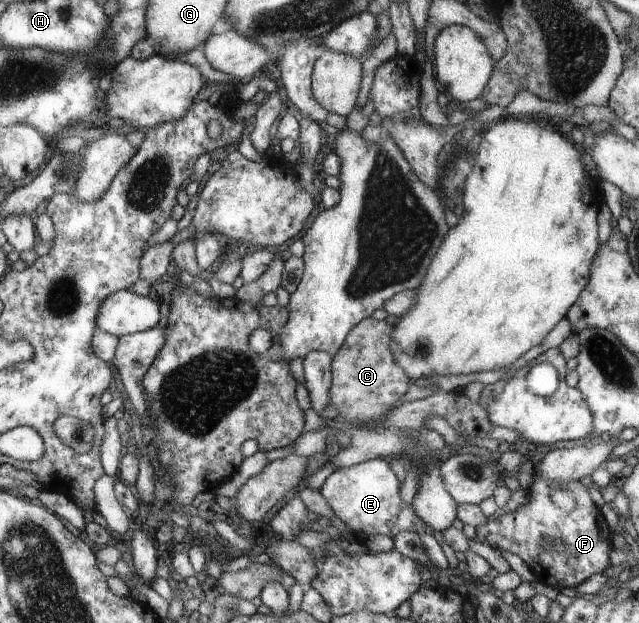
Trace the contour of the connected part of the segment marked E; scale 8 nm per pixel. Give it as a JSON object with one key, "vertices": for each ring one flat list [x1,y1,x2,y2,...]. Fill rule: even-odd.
{"vertices":[[384,458,350,467,340,467,326,478,325,483,319,489,336,517,345,523,350,531,364,533,367,537,377,534,386,535,391,539,402,531,414,532,419,536,426,555,435,566,434,569,443,571,451,568,457,573,456,568,446,560,444,551,440,548,438,536,432,535,430,527,426,529,426,524,419,518,415,508,404,503,402,497,398,495,400,481]]}

